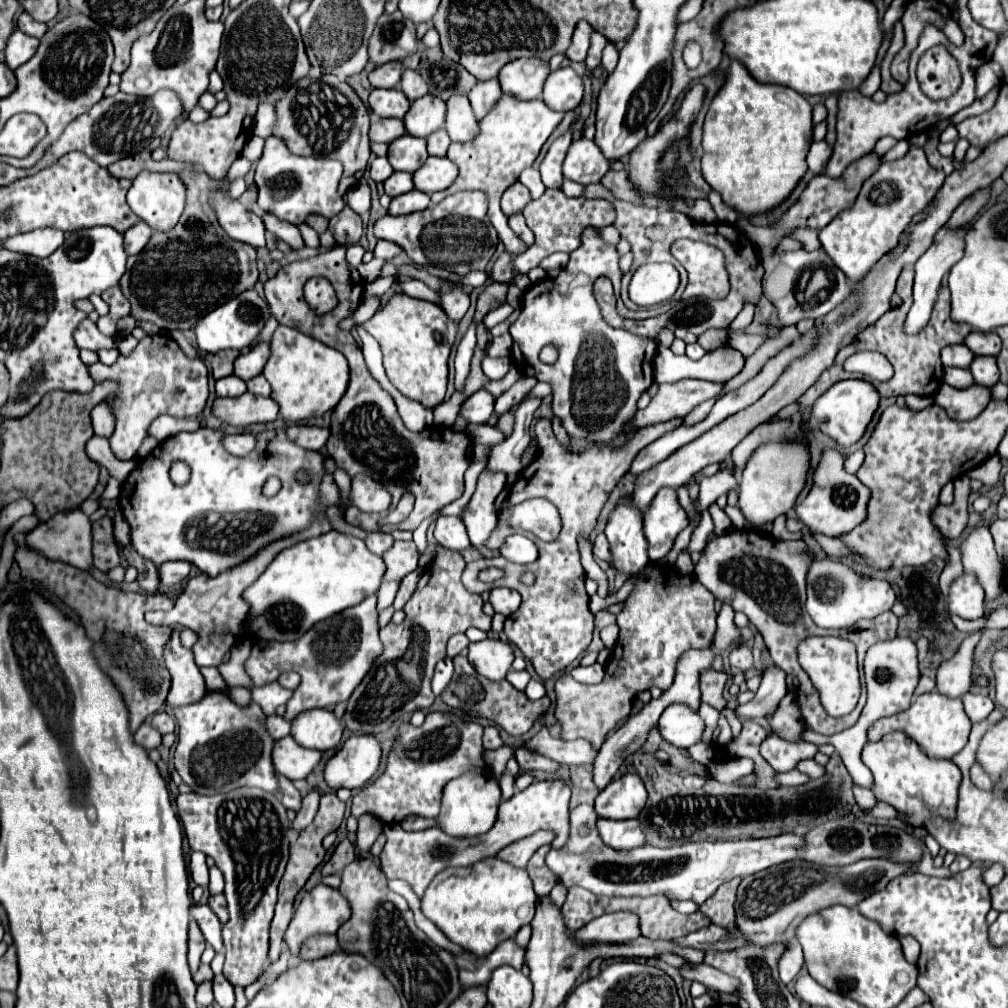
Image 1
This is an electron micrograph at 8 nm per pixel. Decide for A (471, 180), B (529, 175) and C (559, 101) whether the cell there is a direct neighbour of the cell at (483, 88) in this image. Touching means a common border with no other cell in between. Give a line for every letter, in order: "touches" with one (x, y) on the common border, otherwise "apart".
A: touches (492, 108)
B: apart
C: apart

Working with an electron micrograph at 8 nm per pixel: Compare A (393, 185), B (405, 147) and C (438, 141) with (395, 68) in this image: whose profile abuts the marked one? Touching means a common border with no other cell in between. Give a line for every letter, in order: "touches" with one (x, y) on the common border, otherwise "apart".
A: apart
B: apart
C: apart

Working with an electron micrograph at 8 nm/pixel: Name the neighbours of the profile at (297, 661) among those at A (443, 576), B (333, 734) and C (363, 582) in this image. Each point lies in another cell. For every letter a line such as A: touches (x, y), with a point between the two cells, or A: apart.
A: touches (369, 667)
B: touches (311, 708)
C: touches (314, 624)

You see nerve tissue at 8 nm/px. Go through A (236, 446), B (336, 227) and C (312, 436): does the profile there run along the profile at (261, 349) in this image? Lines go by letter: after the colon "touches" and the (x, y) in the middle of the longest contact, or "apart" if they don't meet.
A: apart
B: apart
C: apart

